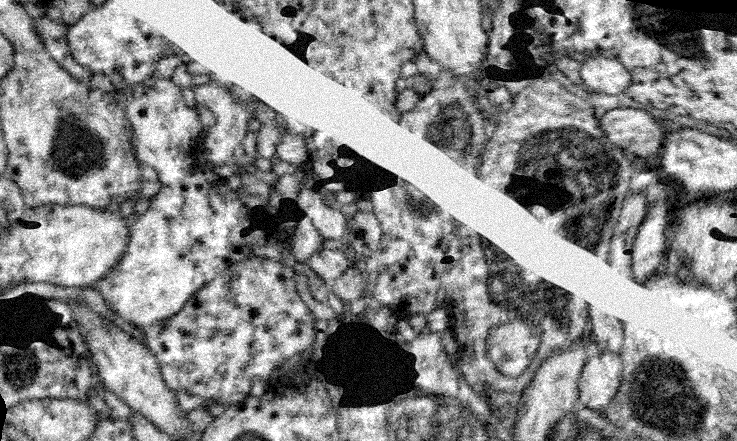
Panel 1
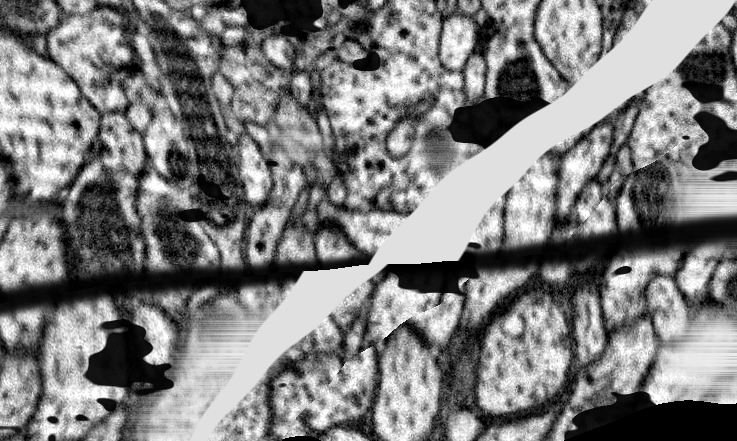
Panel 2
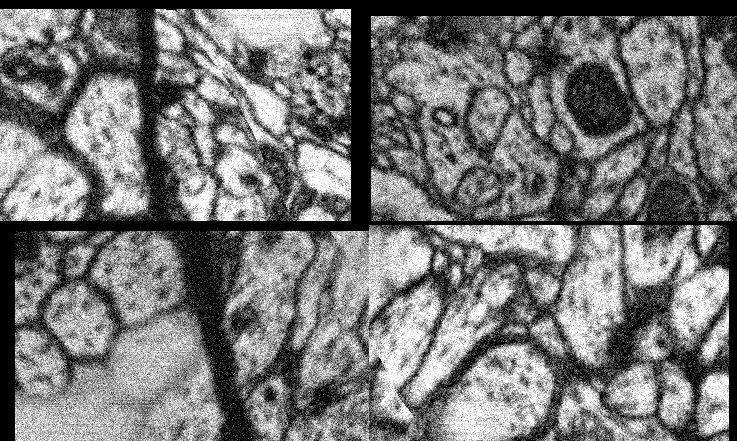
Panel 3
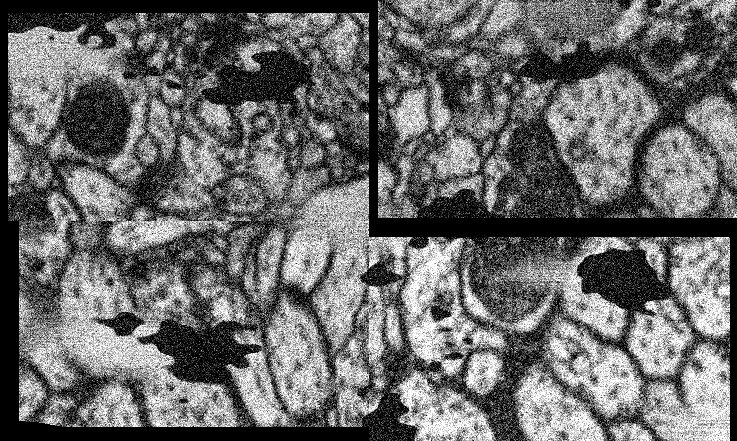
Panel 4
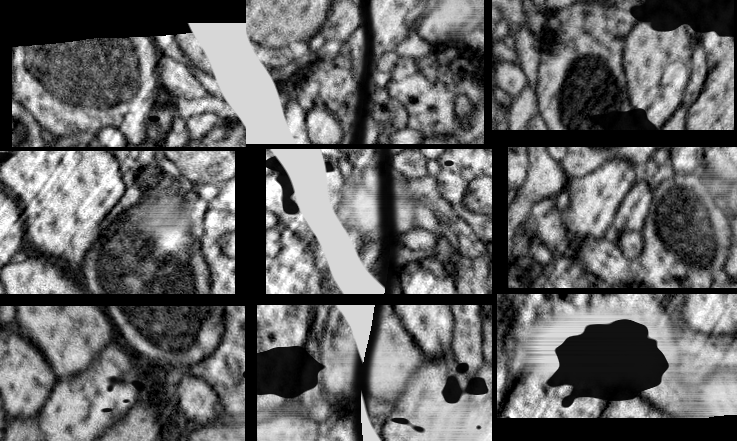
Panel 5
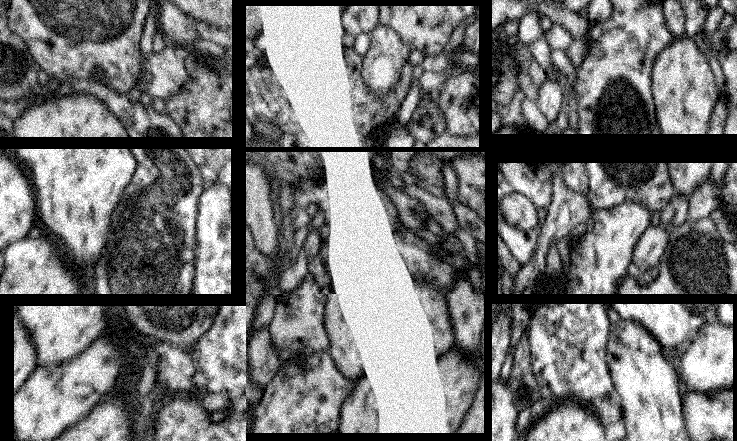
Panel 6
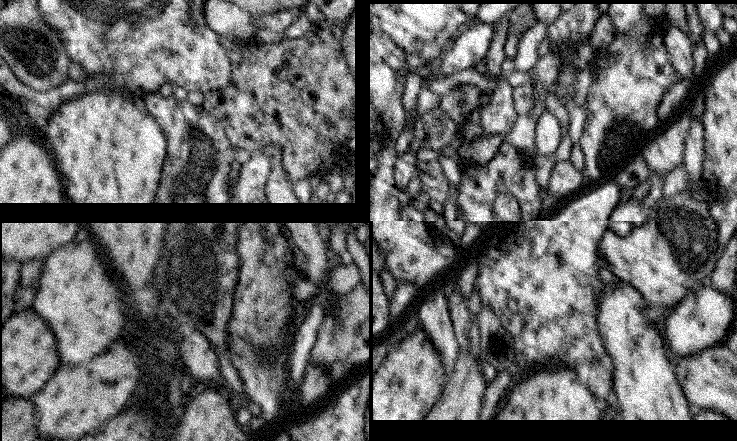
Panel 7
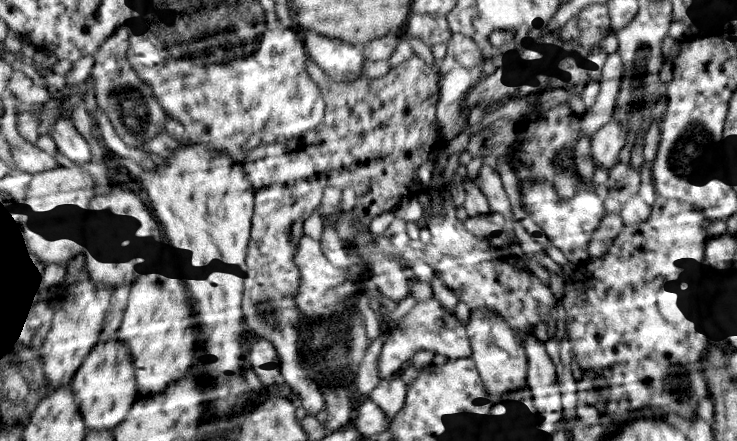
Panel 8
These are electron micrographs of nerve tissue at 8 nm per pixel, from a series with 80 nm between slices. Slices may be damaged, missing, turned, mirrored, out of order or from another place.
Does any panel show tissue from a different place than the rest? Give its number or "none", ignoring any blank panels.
1

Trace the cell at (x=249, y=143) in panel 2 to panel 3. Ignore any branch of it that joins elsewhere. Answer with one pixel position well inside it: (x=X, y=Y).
(x=536, y=230)

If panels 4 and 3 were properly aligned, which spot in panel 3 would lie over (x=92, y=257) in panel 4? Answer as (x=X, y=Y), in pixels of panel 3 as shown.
(x=594, y=271)

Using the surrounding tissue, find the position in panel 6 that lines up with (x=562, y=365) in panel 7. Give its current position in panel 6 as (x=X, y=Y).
(x=583, y=412)

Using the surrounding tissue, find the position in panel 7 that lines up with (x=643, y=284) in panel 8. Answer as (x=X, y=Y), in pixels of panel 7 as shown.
(x=548, y=234)

